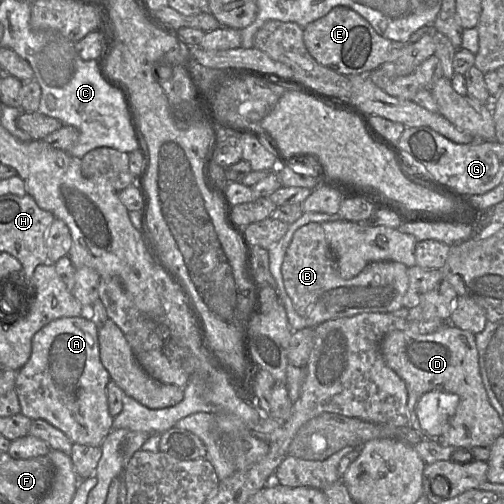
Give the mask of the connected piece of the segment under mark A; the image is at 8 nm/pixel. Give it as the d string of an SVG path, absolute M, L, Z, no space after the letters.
M63 317L42 327L32 338L32 351L27 363L17 371L15 391L21 413L31 420L42 419L61 430L72 443L101 447L112 431L112 417L108 410L107 385L111 380L100 361L98 327L84 317Z

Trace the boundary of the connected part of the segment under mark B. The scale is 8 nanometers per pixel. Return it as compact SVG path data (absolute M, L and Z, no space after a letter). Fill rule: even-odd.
M310 222L298 228L286 250L281 272L287 295L298 315L303 317L311 328L328 321L352 317L362 313L393 313L403 307L403 300L409 286L407 267L399 262L378 261L369 263L351 279L339 276L337 264L320 223Z

